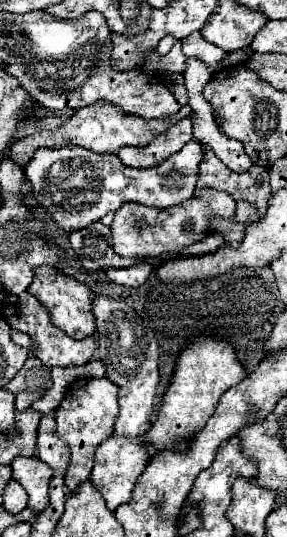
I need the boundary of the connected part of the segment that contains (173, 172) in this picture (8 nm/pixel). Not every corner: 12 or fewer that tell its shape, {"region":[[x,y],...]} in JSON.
{"region":[[195,139],[151,169],[83,147],[37,149],[23,167],[65,233],[127,201],[191,199]]}

